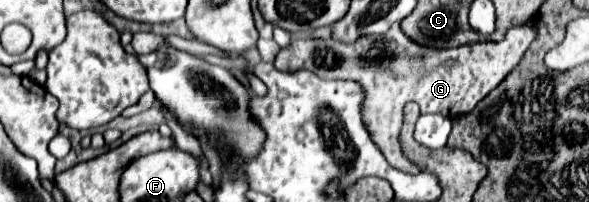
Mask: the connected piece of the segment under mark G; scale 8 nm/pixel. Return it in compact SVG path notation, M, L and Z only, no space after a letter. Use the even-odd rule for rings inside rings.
M532 16L532 18L530 18L530 20L526 20L524 24L520 24L520 26L514 26L514 28L510 28L510 30L506 32L506 38L504 38L504 42L474 42L474 44L468 44L468 46L460 46L460 48L448 48L448 50L430 50L430 48L426 46L420 46L412 42L402 32L400 28L400 23L398 22L392 25L392 28L388 30L388 34L384 34L384 36L366 36L366 38L360 38L358 42L354 42L354 44L342 44L342 42L334 42L334 40L308 40L308 38L294 38L294 42L292 42L292 46L290 46L290 48L284 48L284 50L280 50L280 54L278 54L278 56L276 56L276 60L274 60L274 66L276 66L276 68L278 68L280 72L298 72L298 70L308 70L308 72L314 72L314 74L316 74L318 78L324 78L324 80L352 80L352 82L358 82L358 84L360 84L360 86L364 88L364 102L362 102L362 118L364 118L364 124L366 124L366 130L368 130L370 138L374 140L374 144L376 144L376 146L380 148L380 152L384 154L384 158L386 158L386 160L388 160L388 162L390 162L390 164L392 164L394 168L400 168L400 170L404 170L404 172L408 172L408 174L418 174L418 172L420 172L420 170L418 170L418 166L410 164L410 162L408 162L408 160L406 160L406 158L402 156L402 150L400 150L400 142L398 142L398 130L400 130L400 126L402 126L402 108L404 108L404 104L406 104L406 102L410 102L410 100L414 100L414 102L418 102L418 106L420 106L420 112L422 112L422 114L442 114L442 116L446 116L446 118L456 118L458 114L466 114L466 112L470 112L470 110L472 110L472 108L474 108L474 106L476 106L476 104L478 104L478 102L480 102L480 100L482 100L482 98L484 98L484 96L486 96L488 92L492 92L492 90L494 90L494 88L496 88L496 86L498 86L498 84L500 84L500 82L502 82L502 80L504 80L504 78L506 78L506 76L508 76L508 74L510 74L510 72L512 72L512 70L514 70L514 68L516 68L516 66L520 64L520 60L522 60L524 52L526 52L528 48L530 48L532 40L536 38L536 22L538 22L538 16ZM374 44L377 44L378 47L378 58L376 58L376 54L374 54L374 56L372 56L372 60L378 60L378 62L372 62L372 64L368 64L368 62L366 62L366 60L368 60L368 46L374 46Z

